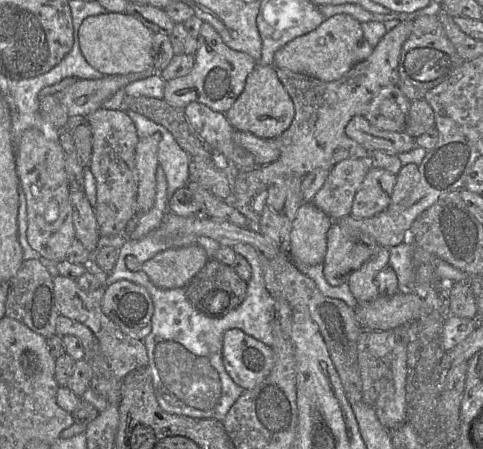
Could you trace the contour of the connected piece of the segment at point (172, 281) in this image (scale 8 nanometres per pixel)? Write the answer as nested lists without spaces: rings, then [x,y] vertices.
[[[193,244],[159,252],[146,261],[142,269],[161,289],[183,288],[209,260],[205,249]]]

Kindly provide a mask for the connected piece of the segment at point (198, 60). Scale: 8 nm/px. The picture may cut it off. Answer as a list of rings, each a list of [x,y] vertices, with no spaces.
[[[203,22],[193,68],[187,75],[165,82],[163,99],[180,110],[191,102],[198,102],[216,112],[226,113],[243,92],[246,79],[257,64],[250,55],[225,45],[217,31]]]

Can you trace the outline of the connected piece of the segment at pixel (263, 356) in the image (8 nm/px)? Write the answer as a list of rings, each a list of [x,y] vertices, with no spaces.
[[[237,328],[224,333],[222,354],[227,373],[244,390],[260,384],[274,365],[273,349]]]

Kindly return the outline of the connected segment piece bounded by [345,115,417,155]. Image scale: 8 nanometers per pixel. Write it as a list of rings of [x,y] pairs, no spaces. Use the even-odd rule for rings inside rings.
[[[361,115],[354,116],[345,128],[346,135],[372,152],[382,150],[391,154],[411,151],[417,144],[406,131],[392,132],[373,126]]]

